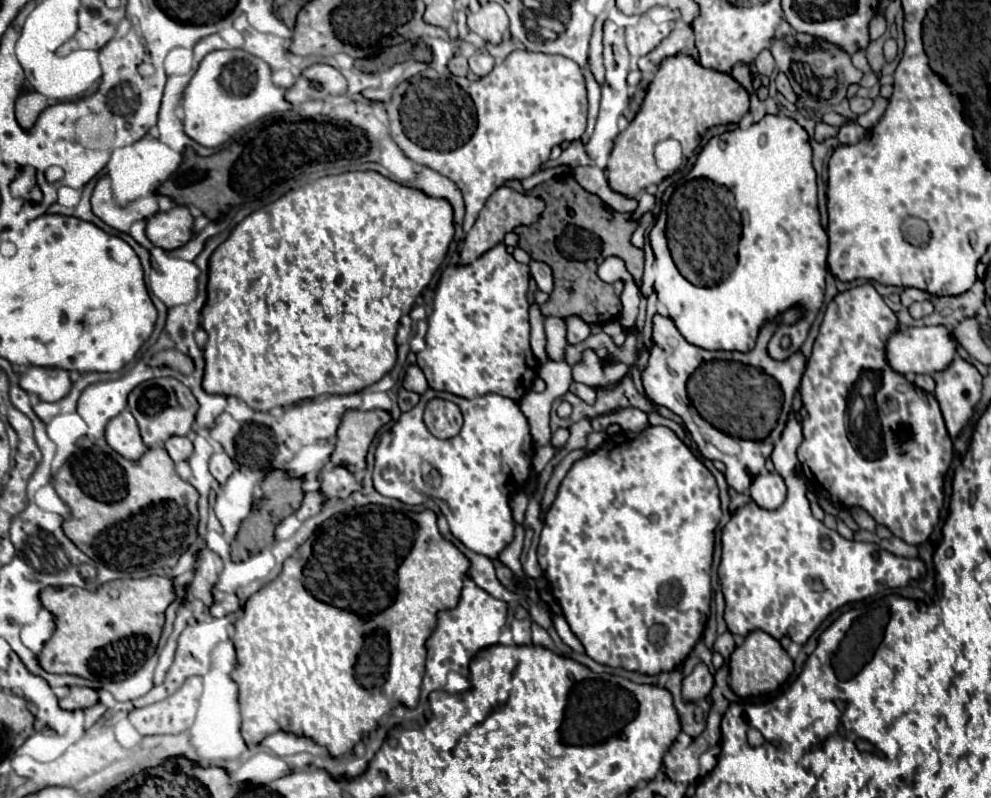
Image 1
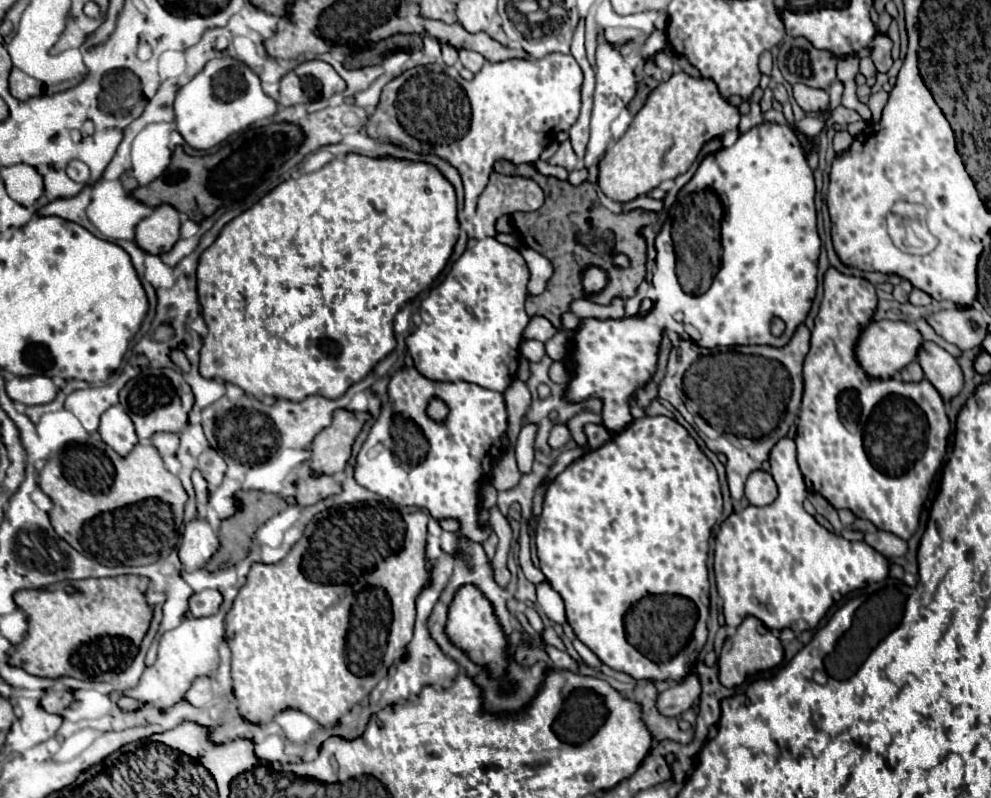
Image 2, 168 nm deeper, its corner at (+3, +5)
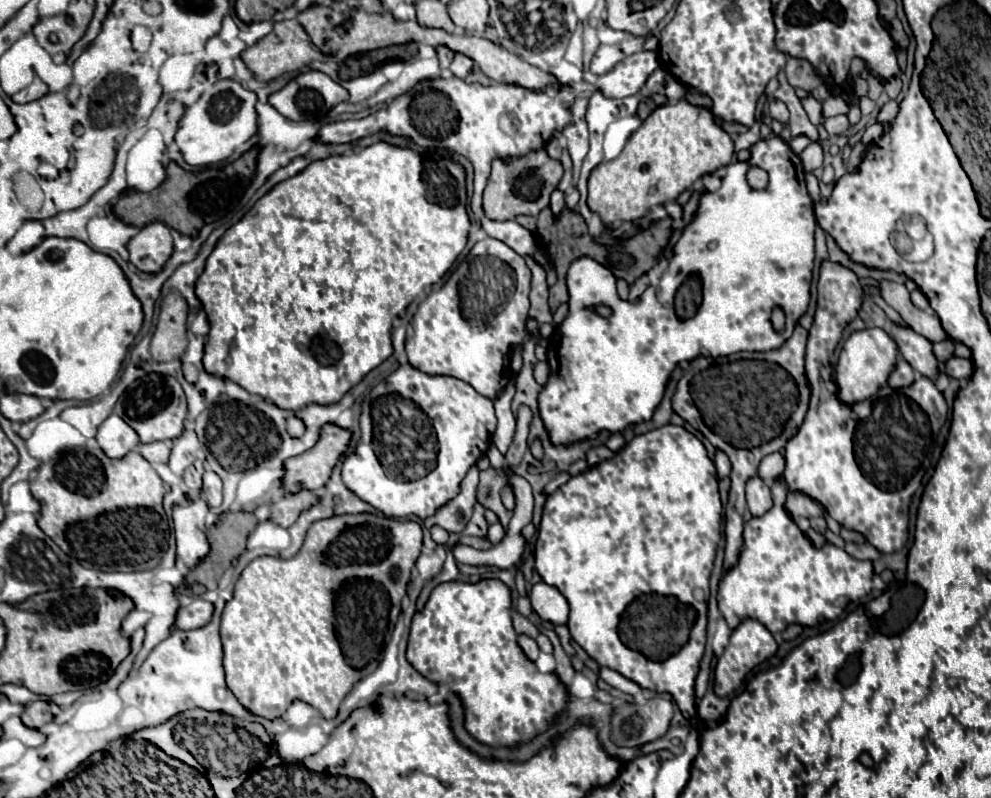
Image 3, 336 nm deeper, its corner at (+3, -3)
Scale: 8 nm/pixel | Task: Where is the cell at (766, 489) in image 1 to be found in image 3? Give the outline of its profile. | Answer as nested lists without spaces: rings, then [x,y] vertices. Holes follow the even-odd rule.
[[[753,477],[747,483],[747,507],[751,511],[753,517],[761,517],[763,513],[767,513],[773,505],[771,499],[771,491],[769,487],[763,483],[761,477]]]

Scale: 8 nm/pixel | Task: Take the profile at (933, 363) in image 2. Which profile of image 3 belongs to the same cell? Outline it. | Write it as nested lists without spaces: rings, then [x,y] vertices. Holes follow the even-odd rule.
[[[891,323],[889,335],[897,343],[901,357],[925,377],[935,379],[939,375],[939,361],[933,355],[933,345],[923,335],[917,335],[911,327],[901,327]]]

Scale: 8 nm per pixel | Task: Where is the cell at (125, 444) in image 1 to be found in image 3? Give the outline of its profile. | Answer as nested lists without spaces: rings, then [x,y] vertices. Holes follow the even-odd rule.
[[[115,413],[101,423],[95,439],[111,459],[121,459],[139,445],[139,435]]]

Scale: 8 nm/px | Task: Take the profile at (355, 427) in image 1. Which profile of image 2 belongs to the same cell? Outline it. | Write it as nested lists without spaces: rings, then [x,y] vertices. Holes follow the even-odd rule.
[[[337,409],[333,413],[333,423],[325,431],[321,431],[311,443],[313,473],[341,473],[347,467],[347,461],[351,459],[353,441],[359,435],[363,423],[363,415],[347,409]]]

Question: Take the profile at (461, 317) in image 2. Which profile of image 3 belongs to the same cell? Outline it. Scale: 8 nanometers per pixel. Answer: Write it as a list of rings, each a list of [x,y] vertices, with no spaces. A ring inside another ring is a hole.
[[[487,237],[475,244],[469,252],[471,257],[475,255],[495,255],[509,263],[515,269],[517,277],[517,291],[513,293],[511,303],[501,307],[501,311],[495,315],[495,319],[485,327],[473,327],[469,325],[459,309],[459,281],[467,271],[469,263],[463,263],[441,289],[431,291],[417,307],[411,327],[413,327],[413,341],[409,347],[405,347],[409,355],[409,363],[425,371],[429,375],[451,375],[455,379],[461,379],[469,383],[479,395],[487,399],[495,399],[505,385],[511,381],[511,345],[521,343],[527,335],[527,313],[529,313],[529,283],[531,283],[531,271],[525,265],[525,259],[517,255],[511,247],[507,247],[503,241]]]

